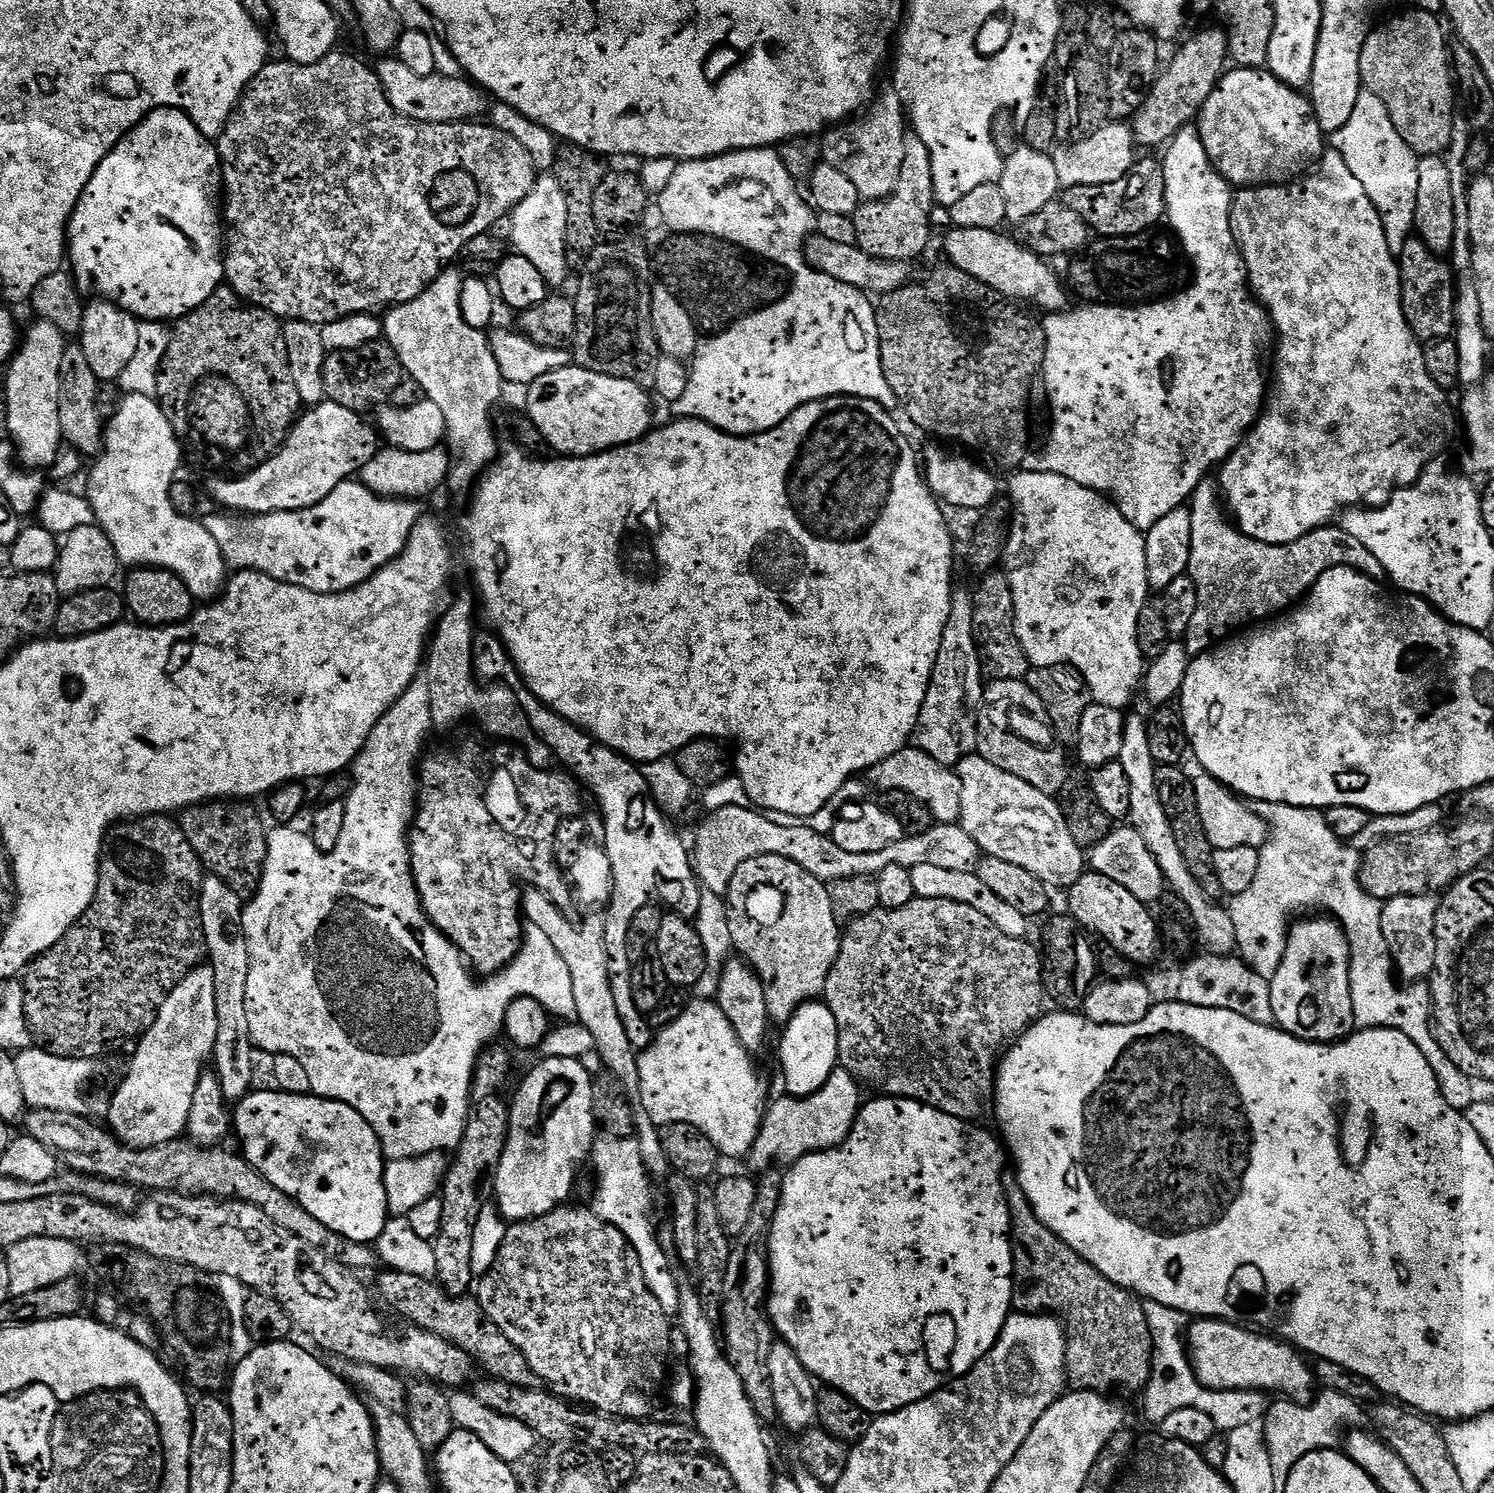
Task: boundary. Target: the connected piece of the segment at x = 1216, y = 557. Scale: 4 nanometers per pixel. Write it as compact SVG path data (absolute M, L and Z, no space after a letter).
M1205 478L1192 491L1190 511L1192 533L1186 574L1198 590L1198 610L1194 610L1190 630L1182 638L1189 657L1210 652L1241 630L1263 625L1287 613L1307 597L1318 578L1331 568L1346 566L1365 572L1374 580L1385 579L1382 562L1358 538L1346 534L1339 526L1319 528L1289 544L1263 544L1244 536L1230 523L1215 479Z

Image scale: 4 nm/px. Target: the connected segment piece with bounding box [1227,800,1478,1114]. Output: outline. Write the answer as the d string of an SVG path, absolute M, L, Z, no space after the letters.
M1255 801L1251 810L1258 818L1262 818L1268 827L1268 841L1262 845L1260 850L1260 861L1258 862L1258 875L1250 885L1246 894L1238 894L1231 897L1227 905L1230 918L1234 922L1234 934L1236 935L1236 952L1254 974L1262 974L1269 982L1278 974L1278 966L1282 962L1282 954L1288 941L1288 930L1294 918L1303 917L1313 908L1313 913L1327 914L1335 918L1340 927L1348 936L1348 949L1352 955L1350 962L1350 994L1352 995L1352 1009L1357 1025L1361 1027L1382 1026L1394 1030L1402 1030L1422 1054L1426 1054L1426 1062L1434 1070L1434 1074L1440 1083L1440 1093L1443 1094L1445 1102L1454 1106L1462 1114L1467 1113L1468 1107L1477 1103L1478 1096L1472 1087L1474 1081L1467 1076L1442 1050L1434 1035L1434 1021L1432 1019L1432 989L1427 983L1416 982L1403 992L1396 988L1397 977L1394 975L1392 955L1388 952L1388 943L1382 934L1382 904L1368 894L1368 891L1360 885L1360 865L1362 863L1361 853L1349 846L1345 841L1337 838L1334 830L1326 822L1324 812L1314 808L1299 808L1289 804L1271 804L1270 802Z

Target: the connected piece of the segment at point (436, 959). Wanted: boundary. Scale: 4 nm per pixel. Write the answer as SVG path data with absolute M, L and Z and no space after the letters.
M427 682L414 683L409 686L407 692L400 695L398 702L388 707L387 714L381 718L378 726L374 726L364 749L351 765L352 788L348 791L344 806L346 826L342 826L342 838L338 838L336 849L332 852L320 852L307 831L295 832L295 827L292 826L276 826L276 829L271 829L268 832L268 857L264 863L260 887L245 903L242 914L242 926L250 950L250 978L246 978L246 1018L250 1022L250 1038L253 1045L259 1051L261 1048L262 1051L268 1052L267 1054L290 1054L298 1058L298 1062L306 1066L312 1092L326 1100L340 1100L343 1104L354 1106L354 1110L358 1110L358 1114L362 1114L362 1118L370 1122L374 1134L378 1134L388 1160L409 1160L448 1150L444 1148L459 1148L470 1115L472 1077L476 1074L476 1066L482 1053L492 1042L488 1040L501 1035L509 1002L529 996L542 1002L542 1006L553 1017L561 1016L559 1019L564 1022L571 1021L576 1014L570 970L566 970L562 954L554 950L554 942L550 942L550 938L546 938L546 934L542 934L538 926L528 924L519 954L503 970L489 975L488 984L479 984L455 944L428 921L428 916L420 905L420 895L412 877L412 855L408 846L410 825L418 807L418 761L425 751L423 748L428 740L428 732L432 731L430 686Z

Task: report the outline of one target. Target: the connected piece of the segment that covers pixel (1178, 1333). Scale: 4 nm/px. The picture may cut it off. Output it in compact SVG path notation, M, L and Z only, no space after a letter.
M1145 1301L1143 1314L1150 1328L1152 1342L1151 1374L1147 1386L1141 1393L1142 1416L1158 1426L1167 1415L1177 1410L1196 1409L1213 1419L1217 1431L1227 1434L1250 1422L1261 1421L1270 1405L1269 1397L1258 1391L1218 1391L1205 1387L1196 1377L1191 1361L1187 1355L1184 1335L1190 1323L1190 1318L1184 1312L1161 1303Z

